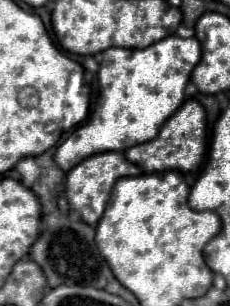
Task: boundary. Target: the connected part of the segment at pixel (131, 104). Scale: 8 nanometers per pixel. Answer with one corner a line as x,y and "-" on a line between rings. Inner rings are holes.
170,35
144,49
122,49
110,47
102,53
98,71
100,97
96,109
88,121
78,125
72,135
56,149
54,161
62,171
70,171
82,159
106,153
126,151
134,145
148,143
158,135
162,123
178,111
184,103
184,89
190,81
192,69
200,63
200,43
196,37
182,39

